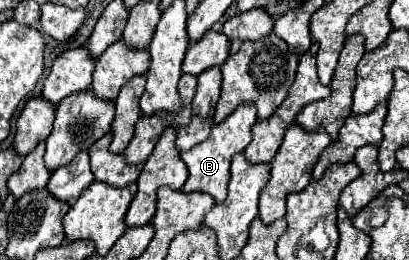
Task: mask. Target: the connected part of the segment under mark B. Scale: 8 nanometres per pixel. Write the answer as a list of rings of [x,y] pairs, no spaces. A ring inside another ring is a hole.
[[[254,104],[238,106],[224,122],[218,122],[218,124],[210,126],[210,136],[202,144],[182,152],[180,156],[188,166],[188,180],[182,186],[182,192],[196,192],[196,190],[198,192],[208,192],[208,194],[214,196],[216,204],[224,202],[226,200],[226,190],[228,190],[228,178],[230,178],[230,160],[232,160],[234,154],[242,152],[250,144],[250,140],[252,140],[250,128],[254,126],[256,120],[258,118],[256,118]]]

